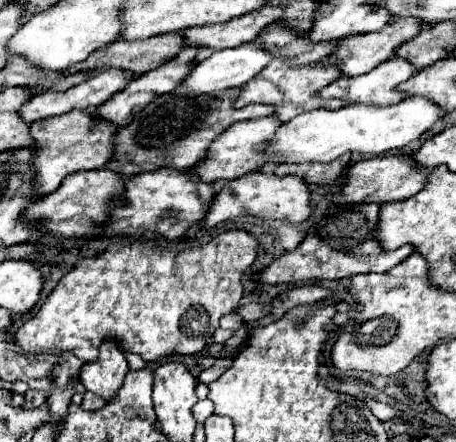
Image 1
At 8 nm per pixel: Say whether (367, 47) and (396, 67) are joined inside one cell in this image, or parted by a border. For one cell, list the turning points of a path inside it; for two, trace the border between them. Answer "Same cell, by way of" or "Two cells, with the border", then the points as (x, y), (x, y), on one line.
Two cells, with the border (343, 76), (366, 74), (373, 70), (373, 68), (376, 68), (381, 62), (393, 58), (395, 54)

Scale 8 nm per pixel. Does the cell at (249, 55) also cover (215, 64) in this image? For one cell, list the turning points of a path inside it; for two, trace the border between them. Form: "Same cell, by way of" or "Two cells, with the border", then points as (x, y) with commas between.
Same cell, by way of (232, 57)

